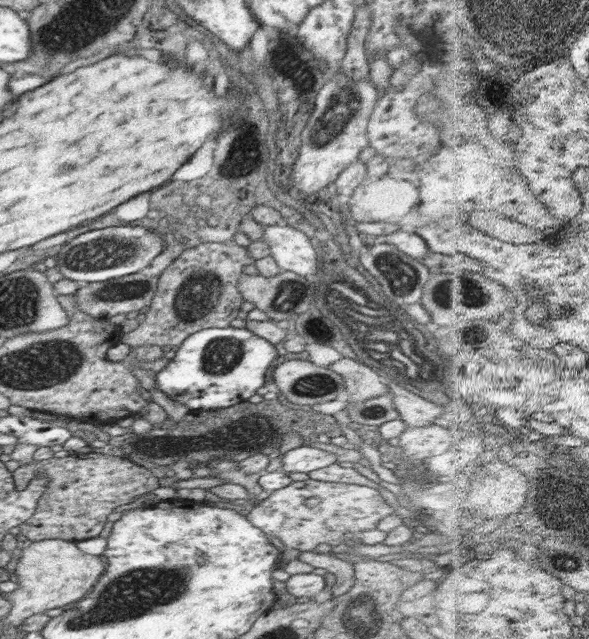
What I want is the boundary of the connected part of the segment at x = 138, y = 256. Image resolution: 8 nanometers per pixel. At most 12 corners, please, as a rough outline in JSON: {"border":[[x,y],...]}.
{"border":[[154,209],[132,226],[63,244],[64,278],[102,282],[150,266],[163,242]]}

